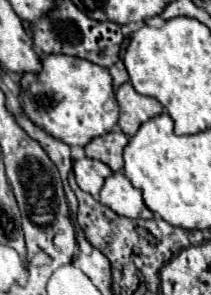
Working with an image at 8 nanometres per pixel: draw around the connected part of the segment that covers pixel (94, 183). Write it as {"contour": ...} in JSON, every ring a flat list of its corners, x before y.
{"contour":[[82,158,74,162,74,174,76,174,76,182,78,186,92,194,94,198,98,198,100,188,104,186,104,180,108,176,112,176,112,168,108,168,104,162,100,160,90,160,90,158]]}

